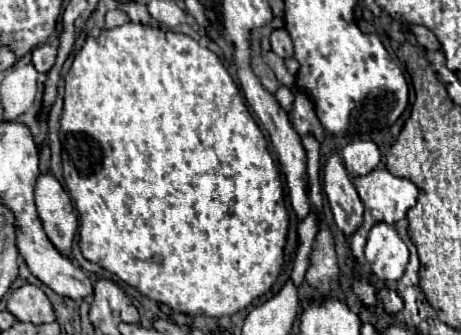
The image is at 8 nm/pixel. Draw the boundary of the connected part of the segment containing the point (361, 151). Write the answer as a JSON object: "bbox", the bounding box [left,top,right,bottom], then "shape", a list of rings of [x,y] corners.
{"bbox":[342,141,380,179],"shape":[[[352,141],[342,149],[342,161],[352,179],[370,173],[370,169],[376,169],[380,163],[378,145],[374,141]]]}

